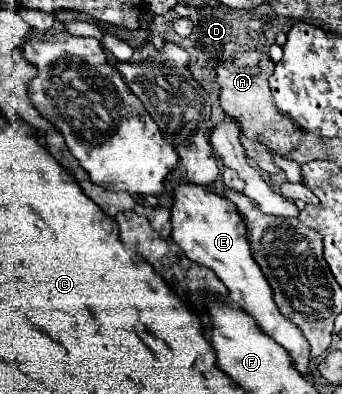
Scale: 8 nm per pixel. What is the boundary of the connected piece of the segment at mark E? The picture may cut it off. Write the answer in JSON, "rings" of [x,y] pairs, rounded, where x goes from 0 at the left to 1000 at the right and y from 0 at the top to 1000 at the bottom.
{"rings":[[[526,467],[509,492],[509,523],[503,523],[503,609],[538,635],[550,655],[561,655],[573,670],[591,670],[632,690],[632,701],[655,716],[655,726],[673,741],[673,766],[690,772],[708,792],[737,802],[754,822],[754,832],[807,863],[854,909],[860,934],[918,959],[906,939],[906,883],[889,863],[877,832],[854,822],[825,792],[813,792],[807,766],[795,761],[795,731],[784,731],[784,711],[772,711],[772,695],[760,690],[760,675],[749,660],[737,660],[731,619],[719,609],[719,579],[708,553],[690,538],[690,523],[632,497],[620,482],[567,472],[567,467]]]}

